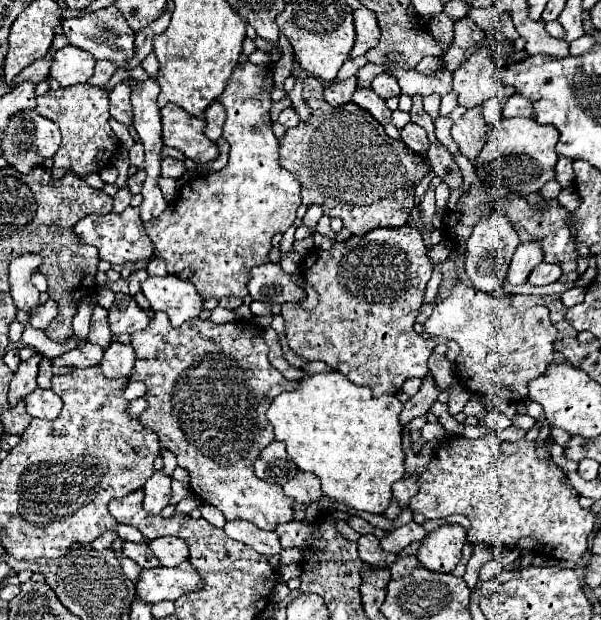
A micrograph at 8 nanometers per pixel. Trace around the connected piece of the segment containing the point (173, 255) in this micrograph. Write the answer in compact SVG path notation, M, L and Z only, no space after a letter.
M245 63L245 65L237 65L237 67L235 67L231 79L227 81L225 93L219 95L219 101L221 101L221 105L223 105L225 111L227 111L227 119L225 119L225 125L223 125L223 137L227 139L227 143L229 143L229 147L231 147L227 167L225 167L223 171L219 171L219 173L211 173L211 175L205 175L205 177L191 179L187 185L181 187L179 197L177 197L177 201L175 201L173 205L169 205L169 207L167 207L159 217L155 217L153 221L143 223L147 237L149 237L149 239L153 241L153 245L155 245L155 253L153 253L153 255L165 259L165 263L167 263L167 273L169 273L169 275L181 275L181 271L189 269L189 271L191 271L191 277L189 277L187 281L193 283L193 285L197 287L197 293L199 293L203 299L211 299L211 297L213 297L213 299L221 299L221 297L245 297L245 295L247 295L247 281L251 279L251 277L249 277L249 271L251 271L253 267L263 265L263 263L269 261L269 251L271 251L271 247L273 247L273 245L271 245L273 235L275 235L275 233L283 233L283 231L287 231L287 229L293 225L293 221L295 221L295 211L297 211L297 207L301 205L301 185L299 185L299 181L279 165L279 139L273 135L273 131L271 131L271 119L269 119L271 91L273 91L273 73L271 73L269 67L257 67L257 65L253 65L253 63Z

